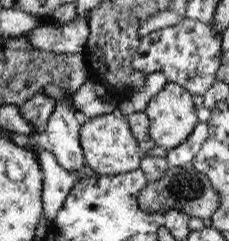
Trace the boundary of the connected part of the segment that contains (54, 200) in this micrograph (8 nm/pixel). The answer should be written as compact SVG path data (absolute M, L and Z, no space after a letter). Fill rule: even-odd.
M33 145L38 153L38 162L41 163L45 174L45 219L53 221L62 207L66 196L71 192L75 183L85 176L98 176L94 169L84 166L79 172L68 171L57 163L56 157L42 146Z

